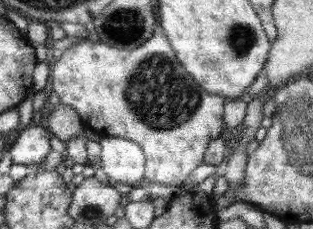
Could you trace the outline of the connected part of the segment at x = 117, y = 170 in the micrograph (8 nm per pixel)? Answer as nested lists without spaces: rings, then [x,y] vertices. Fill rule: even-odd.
[[[116,136],[101,137],[101,168],[110,182],[137,186],[145,176],[142,147],[131,140]]]

